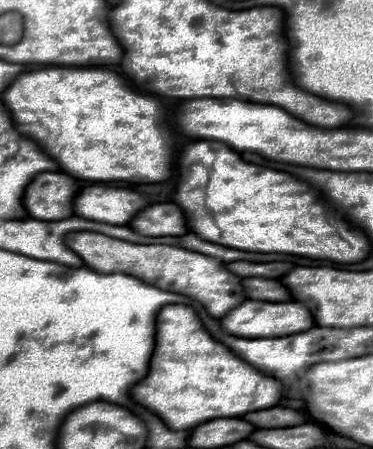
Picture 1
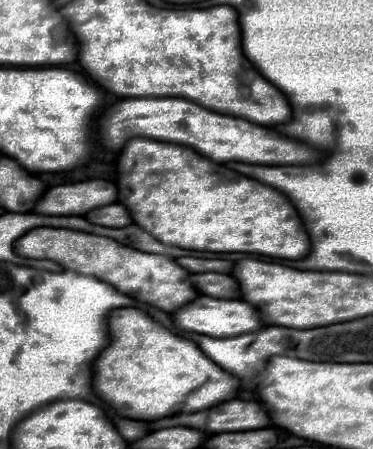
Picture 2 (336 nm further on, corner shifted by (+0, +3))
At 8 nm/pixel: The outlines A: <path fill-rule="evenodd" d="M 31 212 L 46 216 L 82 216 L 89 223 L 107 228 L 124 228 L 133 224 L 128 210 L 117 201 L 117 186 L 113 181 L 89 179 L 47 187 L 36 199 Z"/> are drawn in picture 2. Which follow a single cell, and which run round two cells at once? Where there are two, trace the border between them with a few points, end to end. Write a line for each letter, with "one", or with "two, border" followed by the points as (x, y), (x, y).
A: two, border (116, 201), (94, 207), (82, 216)

